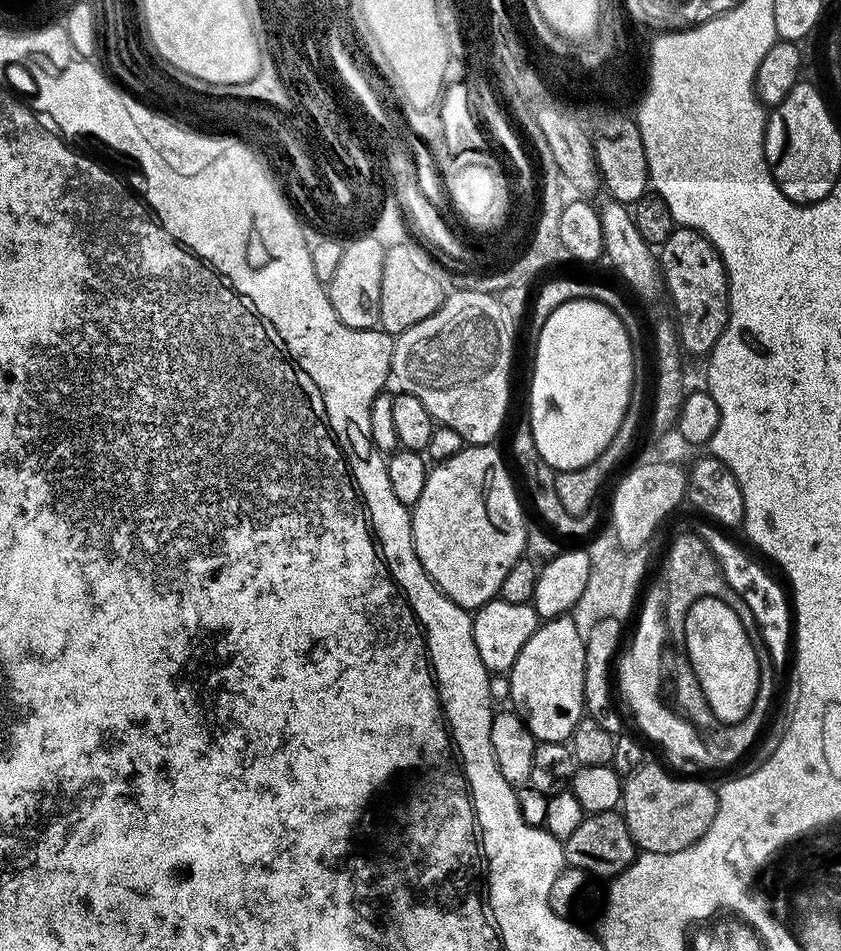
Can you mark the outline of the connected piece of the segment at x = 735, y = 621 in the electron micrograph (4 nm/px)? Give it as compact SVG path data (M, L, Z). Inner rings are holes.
M704 596L694 601L683 616L686 659L692 664L710 709L722 723L738 723L750 713L758 695L761 657L754 650L752 640L746 638L738 614L734 614L726 602Z

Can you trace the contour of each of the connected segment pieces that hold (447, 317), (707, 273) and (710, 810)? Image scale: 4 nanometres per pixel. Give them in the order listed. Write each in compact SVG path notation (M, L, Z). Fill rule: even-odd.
M466 289L449 291L444 297L442 306L438 306L438 310L434 310L434 314L430 314L430 318L422 318L422 322L410 326L410 330L399 333L392 341L390 376L394 384L396 380L397 385L395 387L401 392L414 394L414 398L418 398L418 402L422 402L422 406L426 406L426 410L437 425L445 424L450 426L450 430L458 430L458 434L462 434L465 445L468 446L492 444L495 441L495 436L500 432L500 427L504 424L504 415L508 412L508 375L512 372L512 343L516 340L516 320L498 301L500 300L490 293L475 293Z
M678 226L666 238L666 242L659 245L658 263L663 287L668 288L668 296L672 299L672 308L676 311L674 327L678 333L678 343L685 353L692 356L707 357L712 347L722 338L722 330L726 330L728 321L728 272L717 250L698 230Z
M645 762L627 773L622 784L622 815L637 849L658 854L686 850L714 822L716 813L715 787L700 780L683 780L671 776L660 764Z

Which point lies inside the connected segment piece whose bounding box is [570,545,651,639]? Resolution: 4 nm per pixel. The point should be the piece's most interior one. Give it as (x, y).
(607, 594)

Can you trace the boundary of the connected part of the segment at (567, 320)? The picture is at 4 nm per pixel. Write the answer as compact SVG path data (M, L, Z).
M571 300L542 326L536 339L536 365L532 368L532 389L528 392L528 409L526 415L532 423L534 446L538 446L538 454L556 472L578 470L606 446L616 436L624 415L628 409L628 401L633 399L632 392L632 340L633 337L622 326L620 317L606 306L593 300Z

